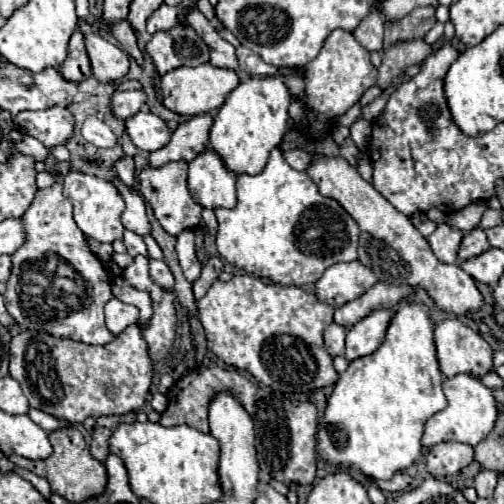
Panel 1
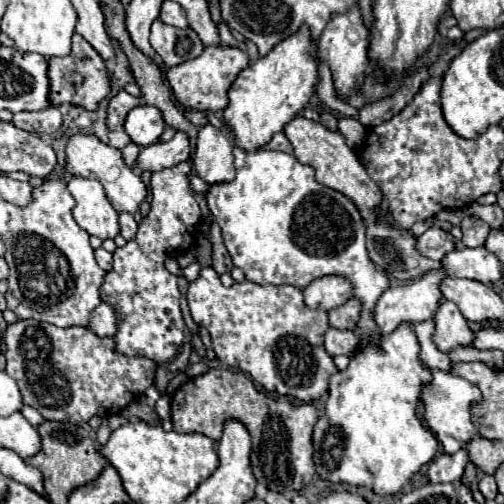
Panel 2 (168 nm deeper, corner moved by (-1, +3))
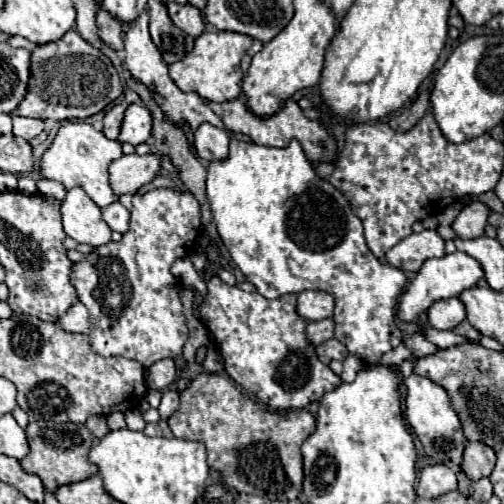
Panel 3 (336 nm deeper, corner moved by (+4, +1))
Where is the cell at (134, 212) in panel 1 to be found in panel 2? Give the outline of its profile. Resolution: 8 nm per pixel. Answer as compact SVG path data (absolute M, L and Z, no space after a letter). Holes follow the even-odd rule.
M75 133L69 137L67 145L65 145L65 171L75 175L75 177L87 177L87 179L97 179L103 189L105 195L109 199L109 203L121 213L135 213L139 211L139 203L145 199L147 189L145 183L139 179L139 175L135 175L123 161L121 149L115 149L111 145L105 145L97 135L91 133Z

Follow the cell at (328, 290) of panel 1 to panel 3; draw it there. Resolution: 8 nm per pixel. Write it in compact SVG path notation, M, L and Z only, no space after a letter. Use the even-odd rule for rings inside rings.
M320 289L302 291L298 295L298 313L308 321L320 321L332 317L334 311L334 297Z

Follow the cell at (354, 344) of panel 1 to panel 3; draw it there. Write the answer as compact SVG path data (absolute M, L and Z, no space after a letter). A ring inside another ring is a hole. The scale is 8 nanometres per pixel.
M452 253L452 255L444 255L440 259L426 259L420 267L420 271L416 273L416 277L410 281L408 289L404 289L398 295L398 305L396 305L396 315L400 321L404 323L420 323L424 313L430 309L430 305L434 301L442 301L448 297L458 297L464 289L474 287L480 279L484 277L482 267L478 265L478 261L474 261L470 255L466 253Z

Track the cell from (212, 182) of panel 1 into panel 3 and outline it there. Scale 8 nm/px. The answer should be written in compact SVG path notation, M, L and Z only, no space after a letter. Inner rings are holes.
M202 123L196 129L196 155L200 159L208 159L208 161L226 161L228 157L228 143L230 137L226 131L210 125L210 123Z

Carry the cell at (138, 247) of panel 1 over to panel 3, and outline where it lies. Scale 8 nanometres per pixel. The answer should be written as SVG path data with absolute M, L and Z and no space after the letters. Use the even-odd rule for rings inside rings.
M118 201L108 205L108 207L104 207L102 209L102 217L110 225L112 231L126 233L126 229L130 229L130 211Z

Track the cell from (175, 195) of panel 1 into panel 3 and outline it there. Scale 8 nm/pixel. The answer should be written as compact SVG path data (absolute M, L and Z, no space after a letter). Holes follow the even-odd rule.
M152 189L146 195L134 197L134 209L130 211L130 229L122 235L120 243L106 243L94 253L86 255L84 261L74 263L72 283L78 291L78 299L88 307L92 331L92 351L102 357L126 357L140 361L144 367L154 365L160 359L174 359L182 353L188 337L186 319L182 315L182 305L178 297L178 281L170 273L170 265L178 257L186 257L200 227L200 205L188 191L178 189Z

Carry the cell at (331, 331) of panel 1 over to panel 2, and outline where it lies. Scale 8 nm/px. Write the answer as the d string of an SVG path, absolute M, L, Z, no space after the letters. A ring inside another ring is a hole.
M329 329L325 333L325 349L331 357L335 355L351 355L359 347L359 339L353 331L335 331Z

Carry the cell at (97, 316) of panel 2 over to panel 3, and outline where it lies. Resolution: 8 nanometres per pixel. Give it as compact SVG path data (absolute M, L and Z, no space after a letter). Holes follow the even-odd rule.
M76 303L66 311L66 315L58 321L58 325L64 331L88 335L90 333L90 313L86 313L86 307L82 303Z

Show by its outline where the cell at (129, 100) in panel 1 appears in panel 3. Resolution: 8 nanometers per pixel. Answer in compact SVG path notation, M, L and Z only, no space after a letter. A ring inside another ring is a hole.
M124 103L114 105L112 109L106 111L102 133L104 133L108 139L118 139L118 133L120 133L120 127L122 127L122 119L124 119L124 111L126 111L126 105L124 105Z

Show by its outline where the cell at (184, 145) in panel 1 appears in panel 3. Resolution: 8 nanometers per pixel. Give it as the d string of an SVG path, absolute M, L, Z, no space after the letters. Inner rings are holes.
M162 153L122 155L110 165L110 185L116 195L134 195L142 185L150 183L162 169Z

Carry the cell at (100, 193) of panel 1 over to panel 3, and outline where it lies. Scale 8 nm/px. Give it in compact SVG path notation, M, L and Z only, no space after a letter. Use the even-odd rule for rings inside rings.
M82 187L68 189L62 201L62 225L68 237L92 247L110 243L112 229L102 219L102 209L84 193Z

